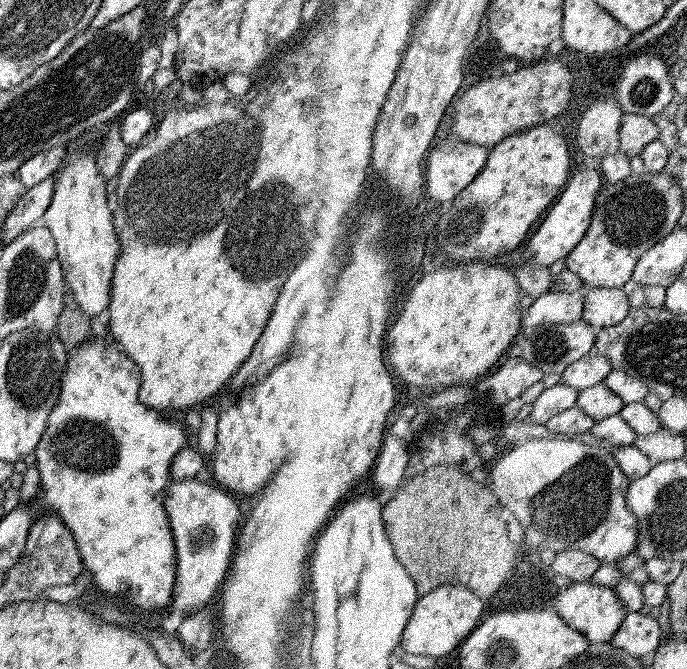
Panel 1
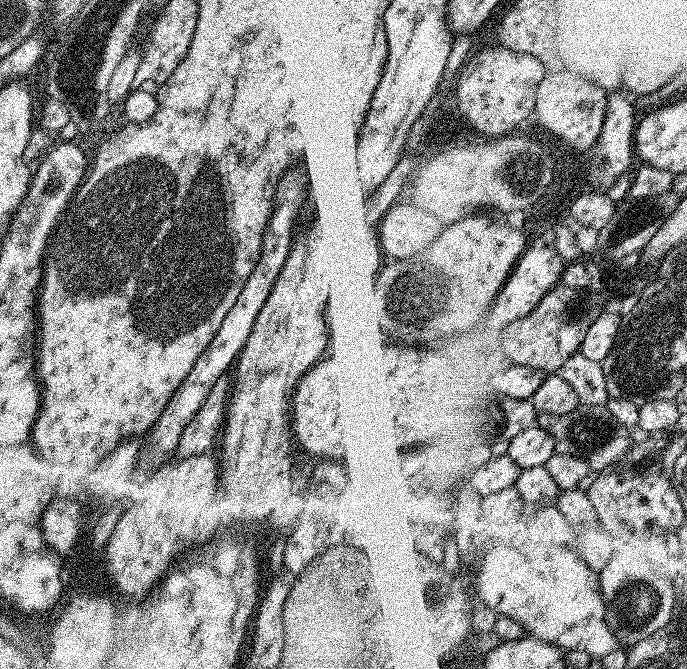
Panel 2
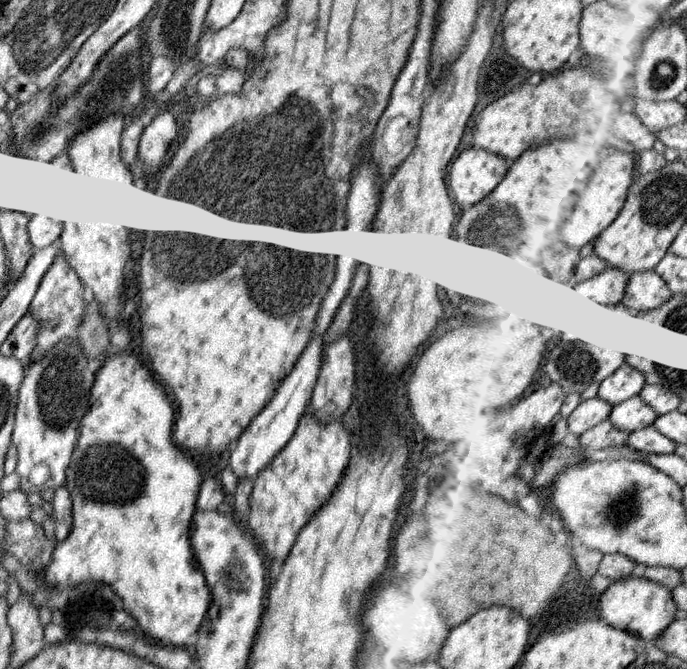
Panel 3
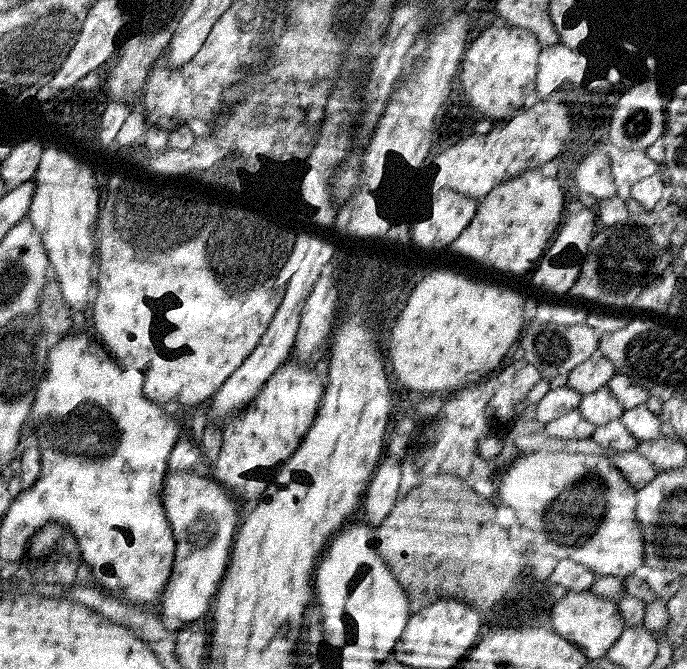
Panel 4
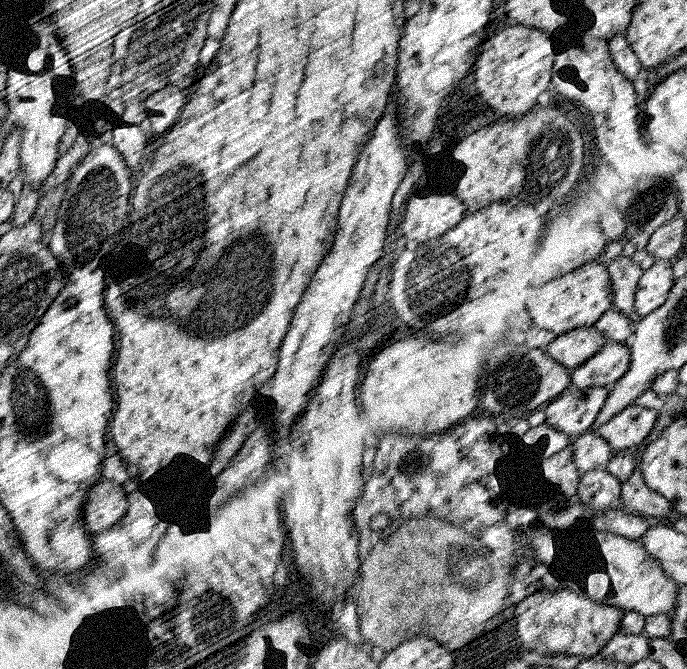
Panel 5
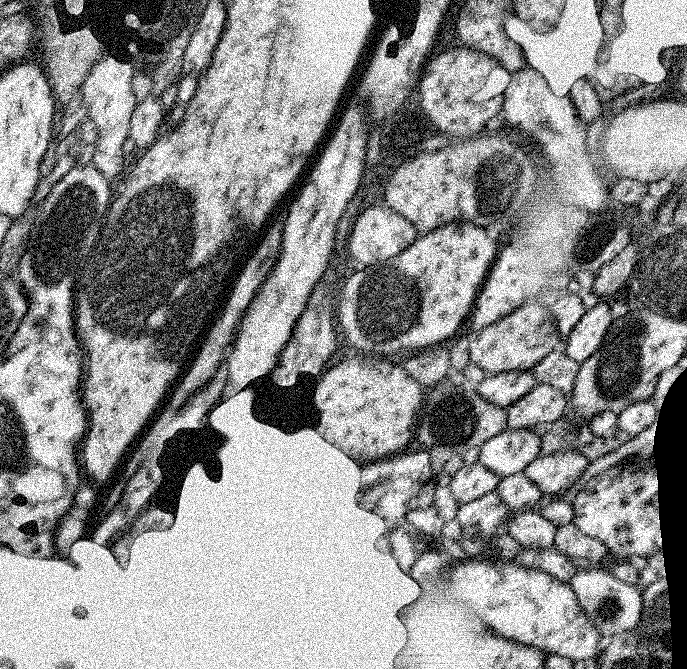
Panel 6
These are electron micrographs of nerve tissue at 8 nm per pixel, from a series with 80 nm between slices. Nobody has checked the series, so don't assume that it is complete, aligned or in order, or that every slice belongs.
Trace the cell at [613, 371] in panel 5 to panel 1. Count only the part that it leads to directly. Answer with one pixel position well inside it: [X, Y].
[603, 308]

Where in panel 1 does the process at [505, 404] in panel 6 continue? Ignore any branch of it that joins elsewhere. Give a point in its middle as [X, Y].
[553, 308]

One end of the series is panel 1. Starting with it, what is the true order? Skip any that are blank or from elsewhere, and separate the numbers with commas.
1, 4, 3, 2, 6, 5

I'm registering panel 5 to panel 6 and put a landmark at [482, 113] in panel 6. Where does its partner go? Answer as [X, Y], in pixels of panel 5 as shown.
[530, 89]

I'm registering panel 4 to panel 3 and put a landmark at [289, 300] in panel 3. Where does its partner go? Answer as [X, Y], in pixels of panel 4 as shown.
[246, 283]

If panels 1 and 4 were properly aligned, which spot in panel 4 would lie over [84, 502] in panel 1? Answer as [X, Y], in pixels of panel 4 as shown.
[86, 498]

